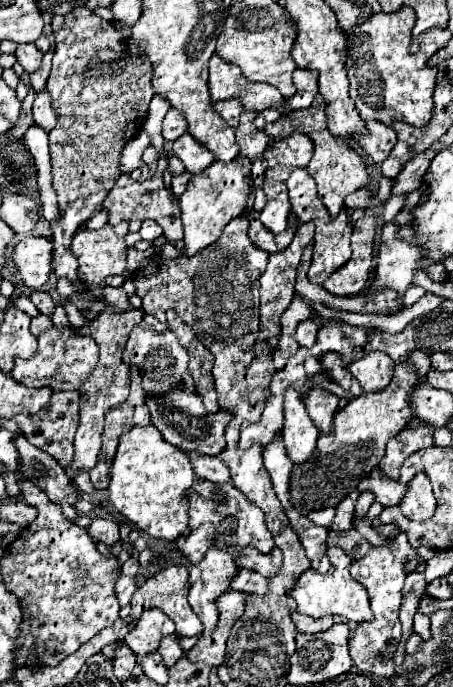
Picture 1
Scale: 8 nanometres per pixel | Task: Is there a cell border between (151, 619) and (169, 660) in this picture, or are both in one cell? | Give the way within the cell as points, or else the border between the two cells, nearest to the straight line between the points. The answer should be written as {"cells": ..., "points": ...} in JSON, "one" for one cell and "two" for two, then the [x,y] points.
{"cells":"two","points":[[158,651],[161,639],[171,636],[175,633]]}

